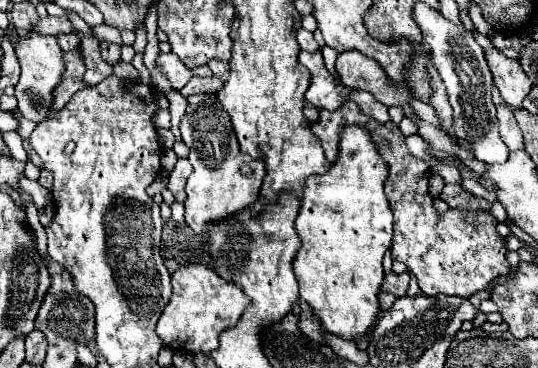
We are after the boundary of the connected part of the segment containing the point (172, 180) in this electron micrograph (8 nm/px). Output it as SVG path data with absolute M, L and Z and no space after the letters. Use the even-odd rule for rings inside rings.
M181 158L181 160L177 160L175 170L173 170L171 176L169 176L169 186L167 186L167 188L171 190L171 194L175 196L177 202L185 202L185 182L187 182L191 170L193 170L193 168L191 168L189 160Z

